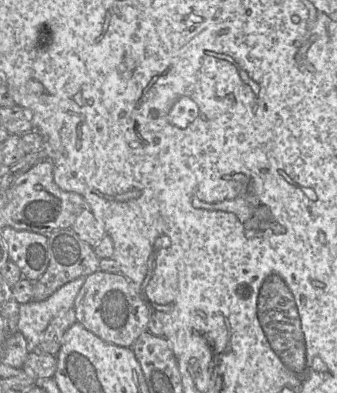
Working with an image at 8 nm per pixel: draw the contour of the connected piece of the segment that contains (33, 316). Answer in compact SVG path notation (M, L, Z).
M86 277L66 283L45 300L20 304L17 331L24 335L29 352L37 350L41 337L53 318L74 308L75 299Z

